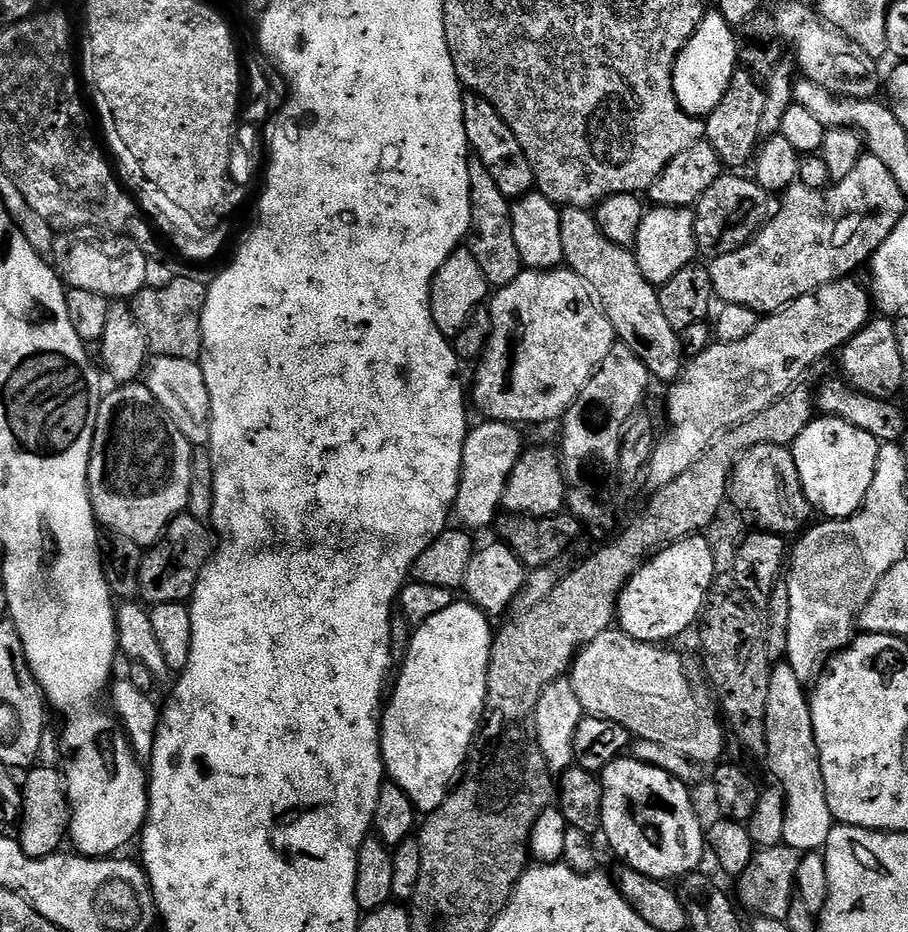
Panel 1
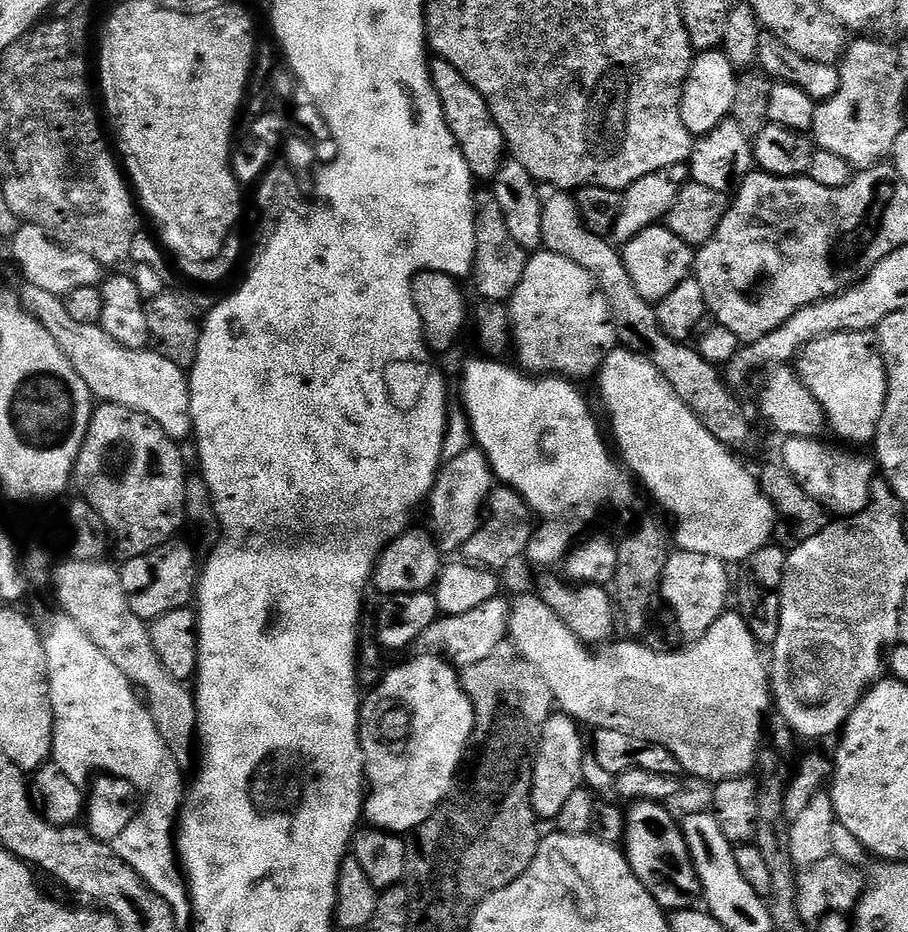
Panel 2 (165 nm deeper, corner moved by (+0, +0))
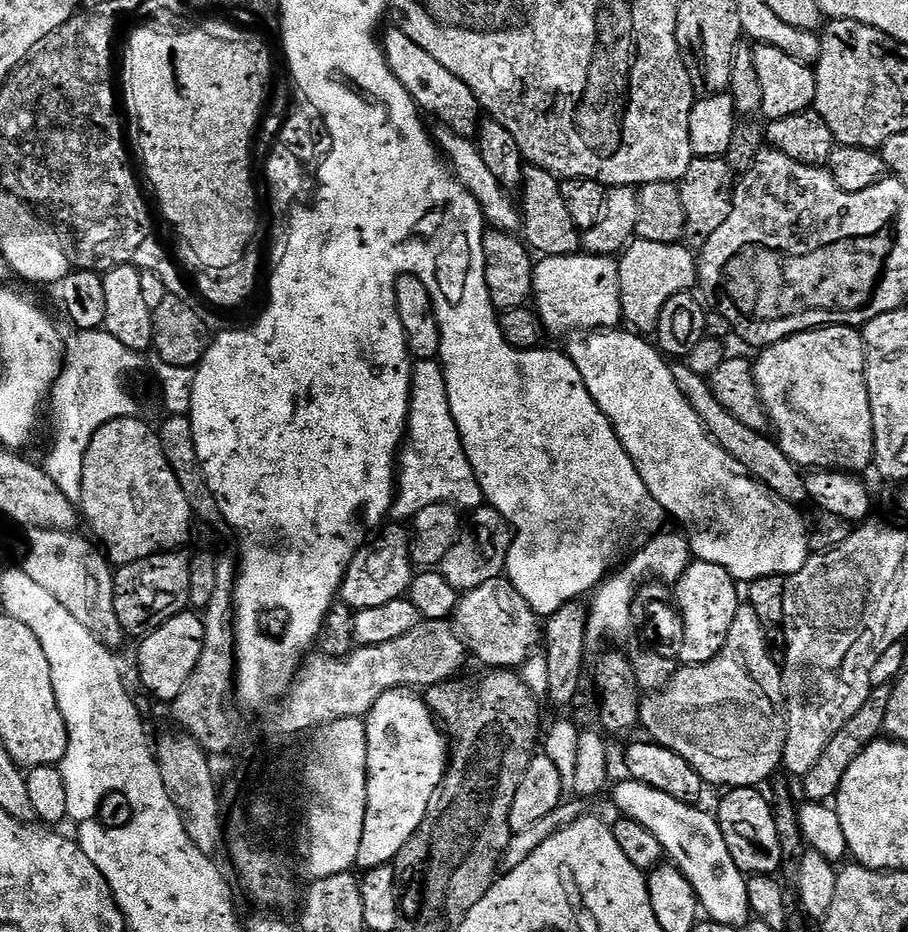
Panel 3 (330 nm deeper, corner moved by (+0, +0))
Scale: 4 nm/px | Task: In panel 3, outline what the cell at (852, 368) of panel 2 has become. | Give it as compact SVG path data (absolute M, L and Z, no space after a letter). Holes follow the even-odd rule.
M834 324L787 336L763 349L754 360L759 399L768 414L780 449L804 470L828 469L863 474L874 464L874 418L870 414L870 394L864 373L864 338L855 327Z

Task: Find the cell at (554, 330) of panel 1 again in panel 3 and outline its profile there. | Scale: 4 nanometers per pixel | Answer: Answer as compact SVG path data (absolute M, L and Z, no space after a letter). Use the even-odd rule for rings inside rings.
M577 254L537 259L532 269L532 295L545 333L619 329L624 318L619 269L619 263L611 256Z

